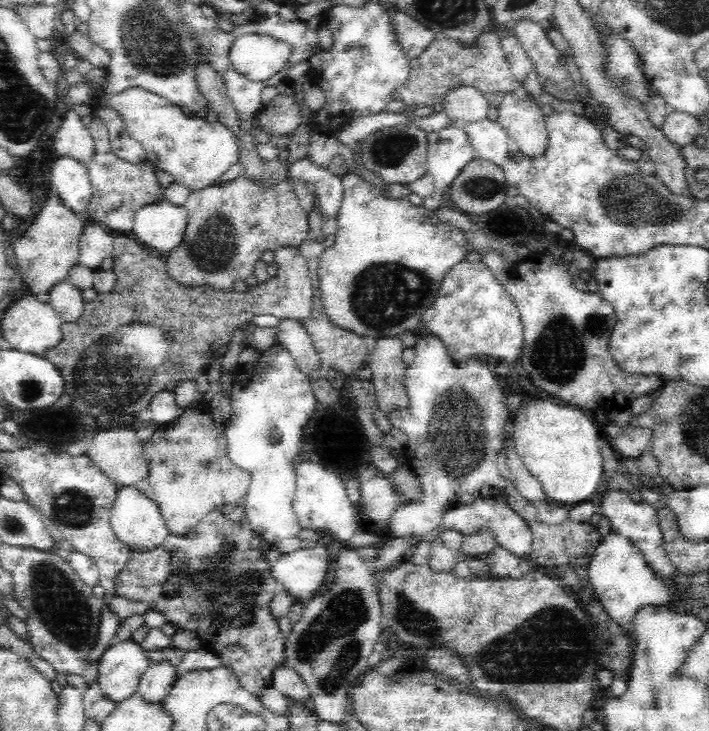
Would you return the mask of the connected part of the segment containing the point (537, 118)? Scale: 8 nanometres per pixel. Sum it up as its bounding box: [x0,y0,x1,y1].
[498,94,550,160]

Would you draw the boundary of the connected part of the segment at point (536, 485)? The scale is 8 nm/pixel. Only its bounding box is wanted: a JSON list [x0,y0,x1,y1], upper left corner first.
[504,430,548,504]

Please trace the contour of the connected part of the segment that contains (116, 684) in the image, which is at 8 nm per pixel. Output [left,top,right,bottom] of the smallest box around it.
[96,638,152,704]

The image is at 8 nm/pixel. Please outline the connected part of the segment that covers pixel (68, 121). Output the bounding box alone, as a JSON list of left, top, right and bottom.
[54,108,96,164]

